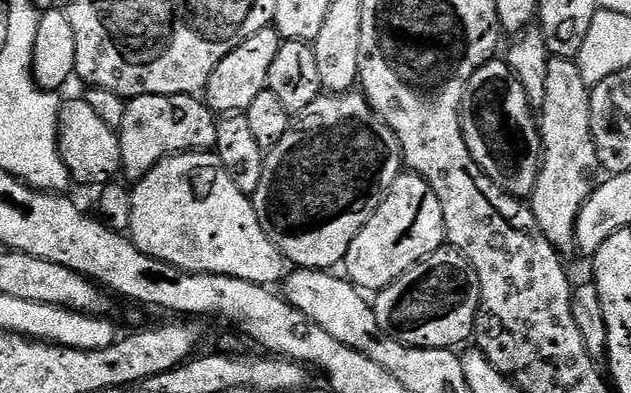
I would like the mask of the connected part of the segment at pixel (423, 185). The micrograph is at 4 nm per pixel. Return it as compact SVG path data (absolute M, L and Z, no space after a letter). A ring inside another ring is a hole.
M402 174L396 179L370 222L366 222L354 242L350 242L350 250L344 256L342 268L347 279L357 288L379 290L390 286L402 274L406 274L406 270L445 247L445 244L444 215L438 194L434 194L424 177Z

